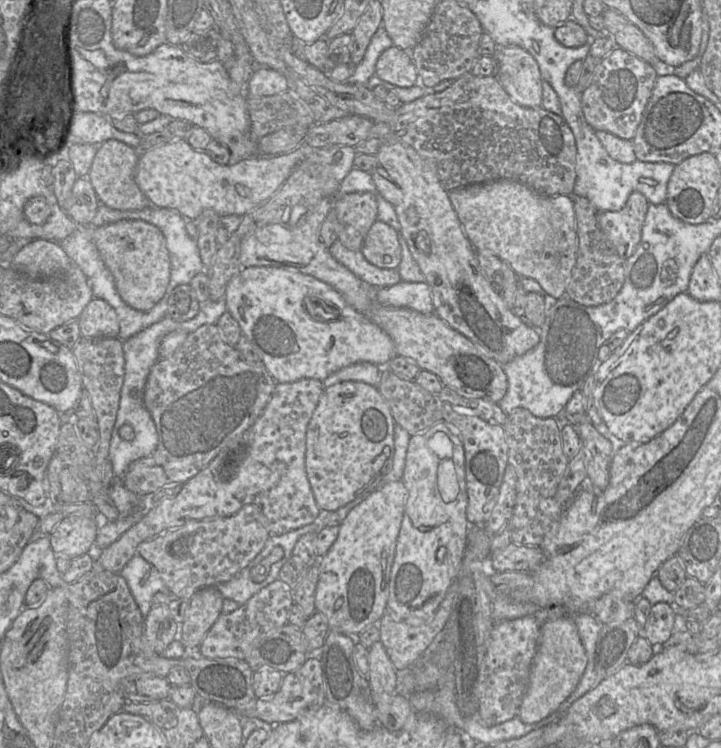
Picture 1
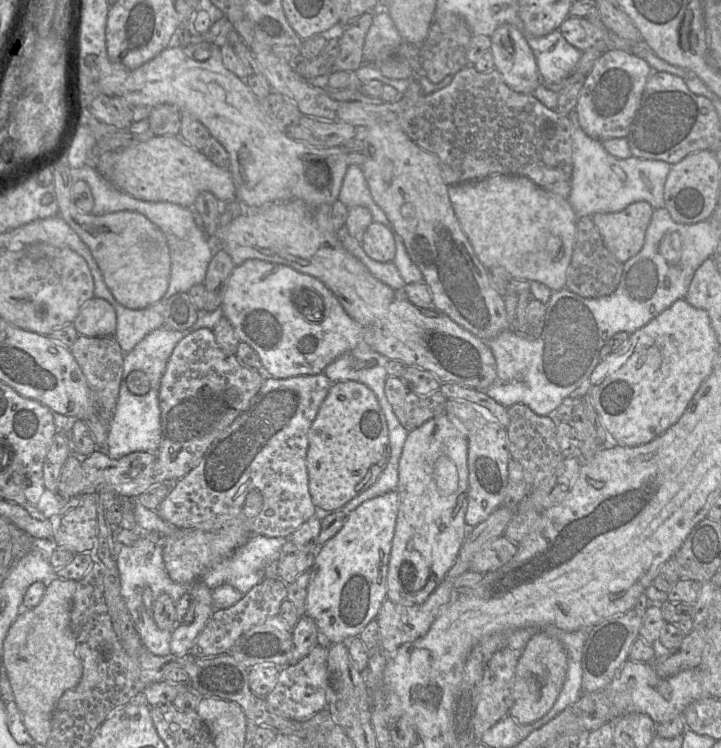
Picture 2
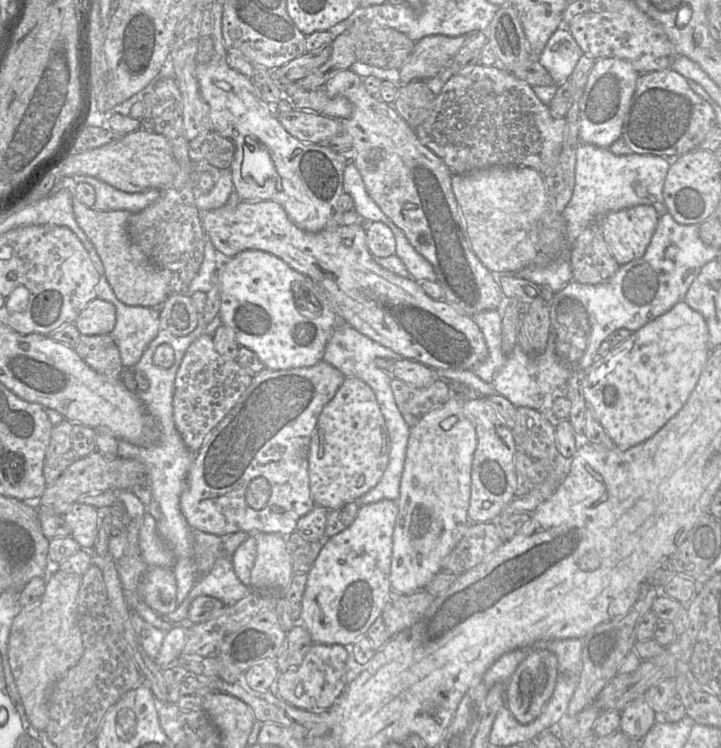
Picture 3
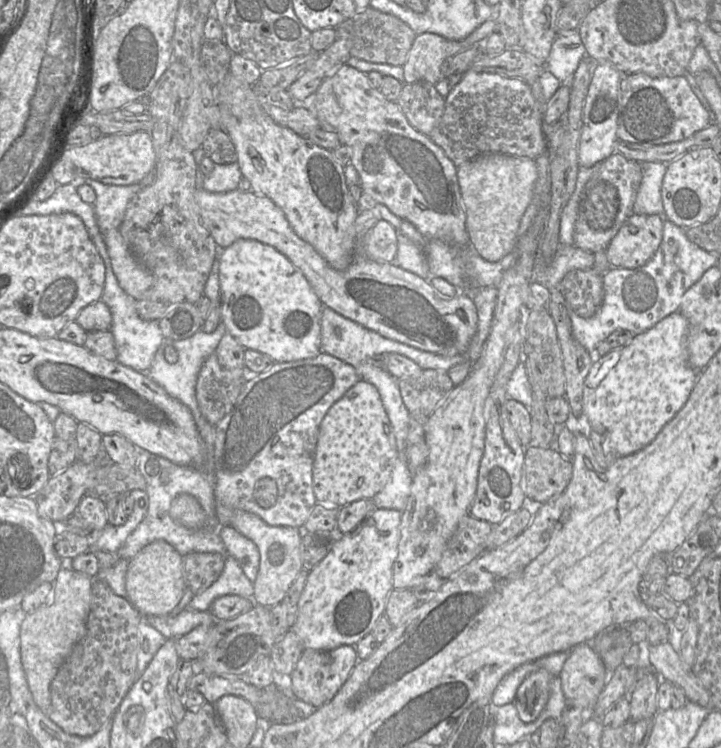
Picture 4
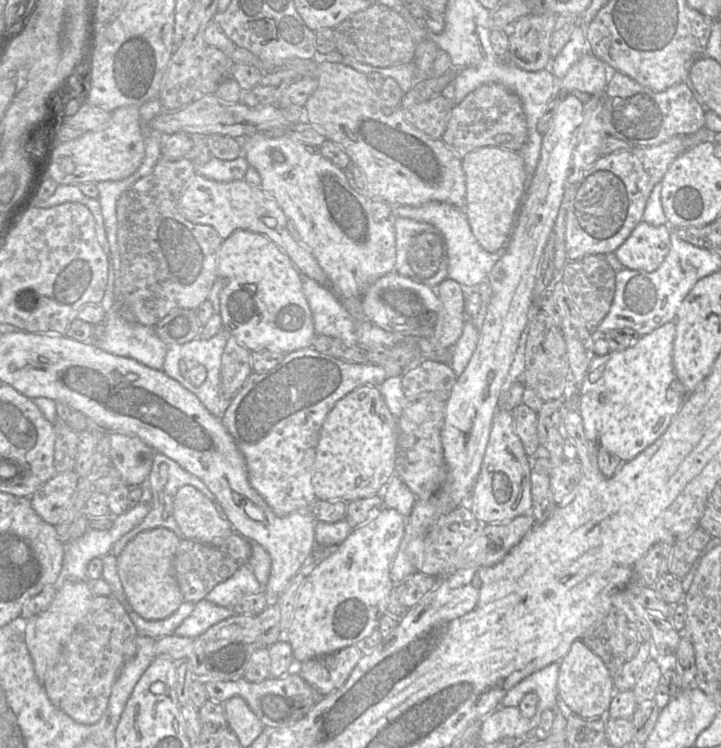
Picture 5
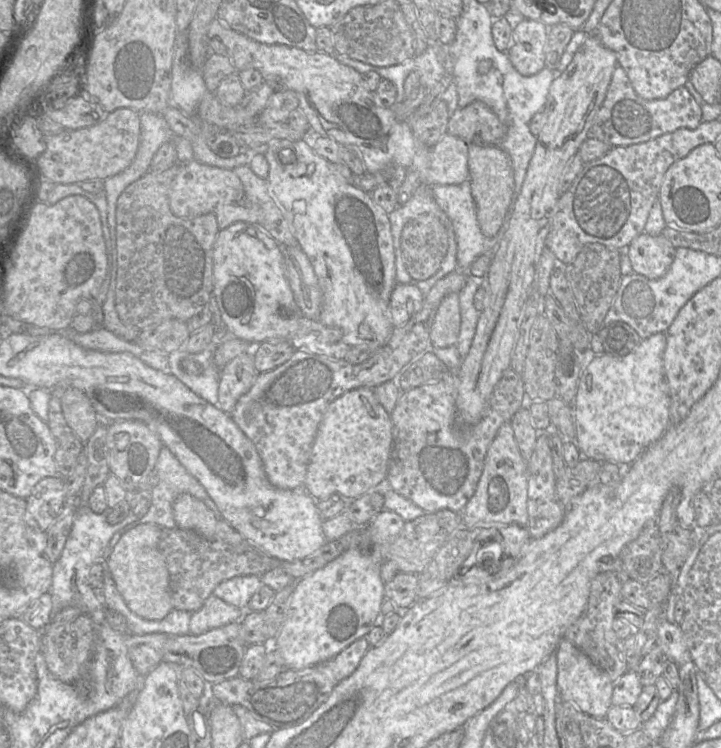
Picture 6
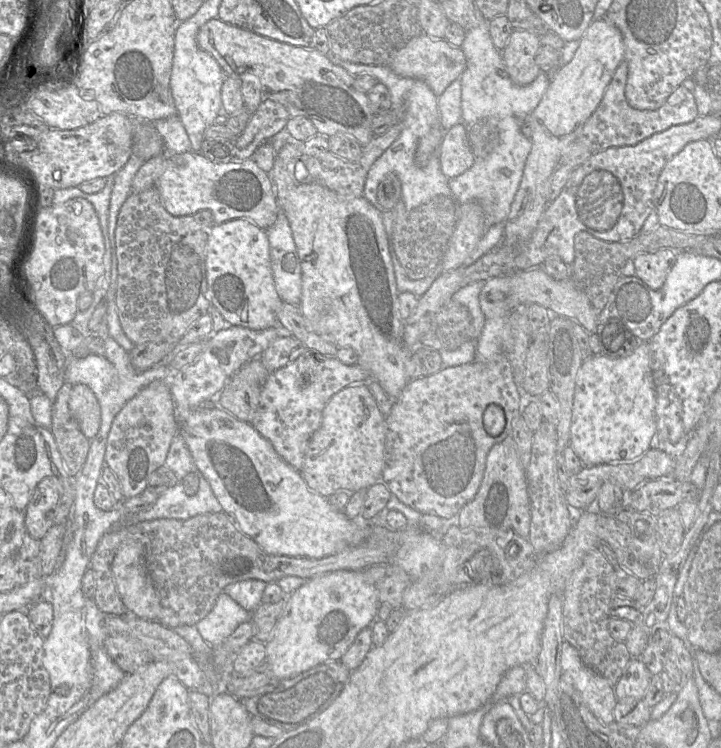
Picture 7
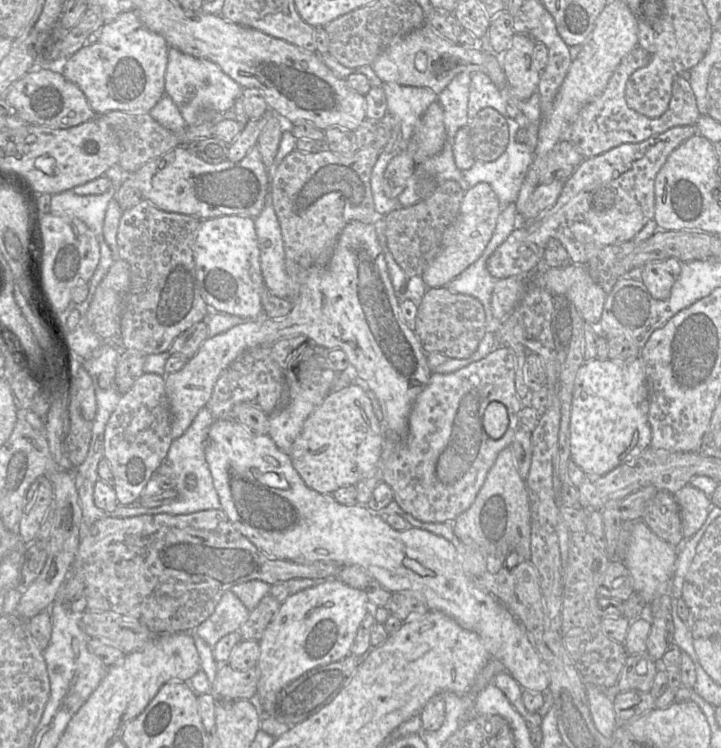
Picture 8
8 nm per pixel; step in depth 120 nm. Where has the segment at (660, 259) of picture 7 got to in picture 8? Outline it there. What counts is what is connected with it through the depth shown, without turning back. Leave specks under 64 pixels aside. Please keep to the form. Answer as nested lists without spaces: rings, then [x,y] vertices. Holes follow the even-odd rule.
[[[676,258],[647,263],[642,267],[641,281],[654,299],[665,300],[670,296],[681,267],[682,262]]]

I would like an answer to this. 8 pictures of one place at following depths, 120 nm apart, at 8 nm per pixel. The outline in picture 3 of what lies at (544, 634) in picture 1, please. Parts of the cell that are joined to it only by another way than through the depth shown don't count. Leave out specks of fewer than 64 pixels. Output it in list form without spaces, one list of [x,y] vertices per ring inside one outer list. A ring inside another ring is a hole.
[[[534,650],[518,665],[507,682],[506,706],[519,723],[529,724],[540,716],[554,692],[557,675],[557,657],[548,650]]]

